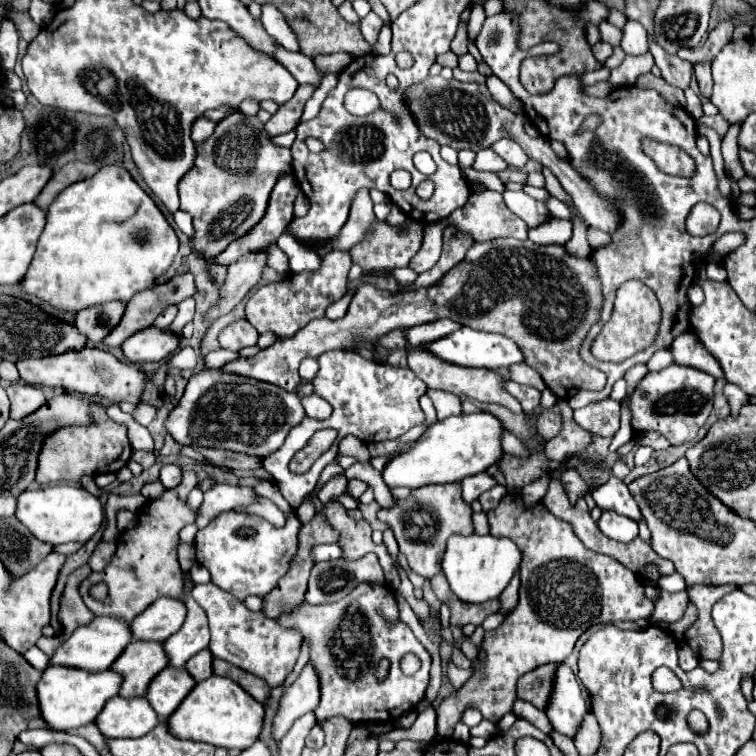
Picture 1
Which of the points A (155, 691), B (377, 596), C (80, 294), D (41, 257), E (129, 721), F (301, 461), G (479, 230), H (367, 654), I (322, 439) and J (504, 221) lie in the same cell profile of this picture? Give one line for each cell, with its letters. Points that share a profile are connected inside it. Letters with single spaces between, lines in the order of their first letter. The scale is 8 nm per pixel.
A
B H
C D
E
F I
G J

